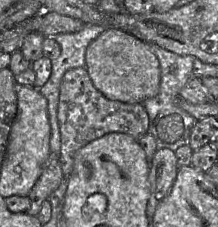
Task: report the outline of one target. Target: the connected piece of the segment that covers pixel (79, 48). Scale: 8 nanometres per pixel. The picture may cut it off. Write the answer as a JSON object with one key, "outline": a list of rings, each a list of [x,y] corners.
{"outline":[[[84,24],[82,29],[74,33],[58,34],[52,38],[60,45],[61,54],[52,61],[52,71],[45,85],[38,88],[47,99],[49,123],[51,126],[50,150],[60,158],[61,134],[57,118],[60,85],[66,71],[85,67],[86,50],[106,28],[101,25]]]}

